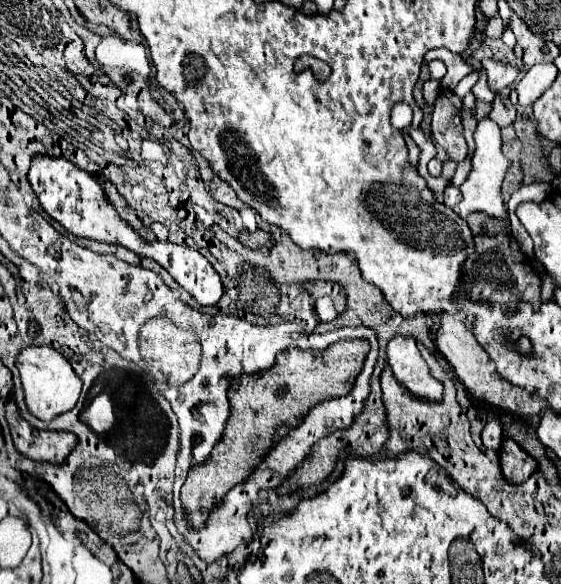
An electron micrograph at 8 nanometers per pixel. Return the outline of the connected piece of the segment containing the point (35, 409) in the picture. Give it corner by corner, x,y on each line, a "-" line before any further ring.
27,347
17,355
17,369
21,373
25,403
31,415
41,419
43,423
53,421
57,415
71,411
81,395
83,381
75,375
69,361
51,347

